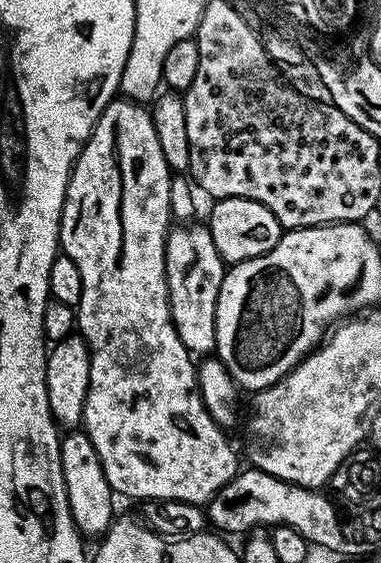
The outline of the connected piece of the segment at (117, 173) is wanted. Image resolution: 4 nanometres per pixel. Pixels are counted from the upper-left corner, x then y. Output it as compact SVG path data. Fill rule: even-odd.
M117 97L109 103L101 113L92 136L76 158L76 166L68 176L68 188L64 198L64 208L60 214L60 245L59 250L68 255L74 265L78 265L78 273L82 273L82 297L76 311L79 334L88 343L88 352L92 354L90 361L90 385L86 393L84 406L83 430L87 431L90 441L94 441L94 449L98 449L98 461L102 461L102 473L106 473L106 481L111 485L117 496L129 495L135 501L175 501L193 505L207 504L213 499L233 477L236 476L236 451L228 444L225 428L220 427L210 417L206 405L200 396L200 386L196 380L197 364L193 356L182 345L172 323L172 310L168 304L168 286L166 285L166 241L170 224L173 222L170 209L170 185L174 178L168 170L166 157L162 157L162 148L158 145L158 133L154 133L152 112L147 106L133 103L130 99Z

